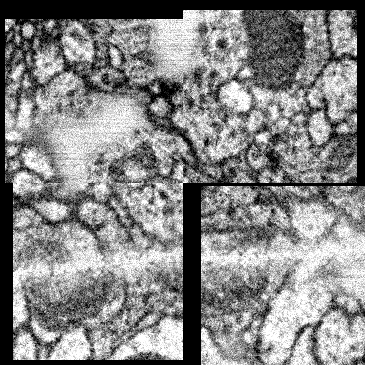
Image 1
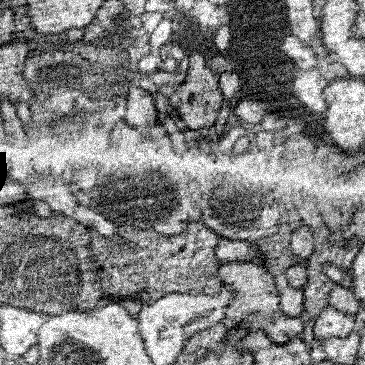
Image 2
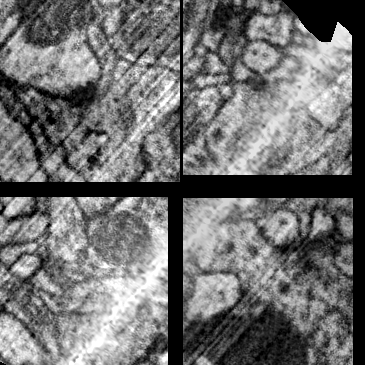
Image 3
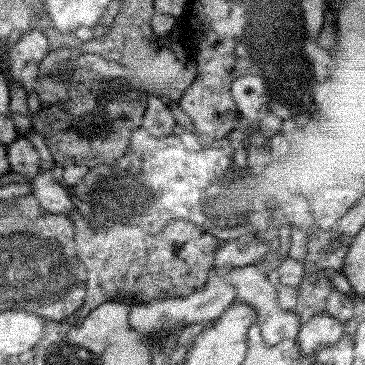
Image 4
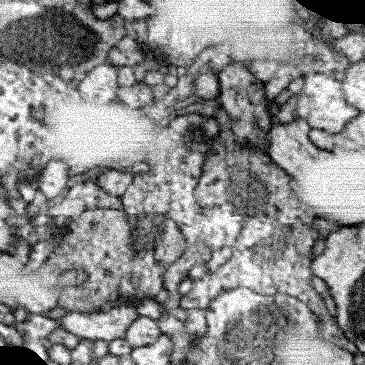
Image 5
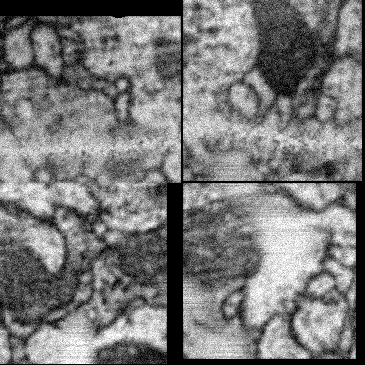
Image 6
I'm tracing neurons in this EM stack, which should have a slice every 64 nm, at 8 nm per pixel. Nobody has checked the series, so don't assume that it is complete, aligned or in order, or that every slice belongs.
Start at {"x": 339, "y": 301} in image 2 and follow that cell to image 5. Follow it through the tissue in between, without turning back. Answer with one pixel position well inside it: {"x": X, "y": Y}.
{"x": 352, "y": 46}

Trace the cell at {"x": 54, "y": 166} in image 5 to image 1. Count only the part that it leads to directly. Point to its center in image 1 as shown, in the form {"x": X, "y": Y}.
{"x": 161, "y": 105}

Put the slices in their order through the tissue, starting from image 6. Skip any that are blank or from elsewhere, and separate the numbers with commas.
6, 1, 5, 3, 4, 2

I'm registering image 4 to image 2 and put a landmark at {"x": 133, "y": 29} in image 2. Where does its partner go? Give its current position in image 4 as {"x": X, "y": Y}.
{"x": 145, "y": 31}

